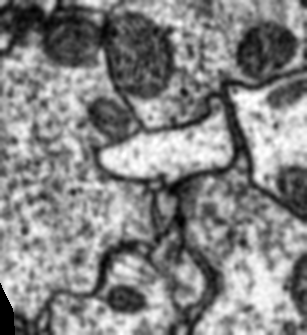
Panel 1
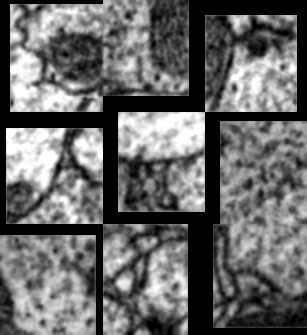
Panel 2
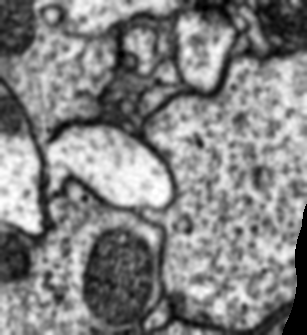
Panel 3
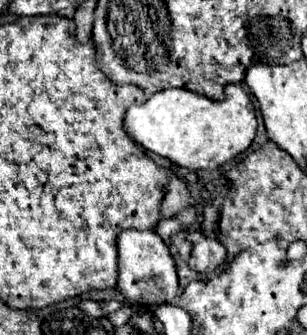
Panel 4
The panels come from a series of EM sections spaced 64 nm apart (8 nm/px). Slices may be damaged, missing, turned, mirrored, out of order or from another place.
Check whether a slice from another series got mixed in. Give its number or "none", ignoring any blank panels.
none

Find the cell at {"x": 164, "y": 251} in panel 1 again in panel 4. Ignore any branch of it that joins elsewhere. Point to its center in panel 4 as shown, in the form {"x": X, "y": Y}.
{"x": 208, "y": 253}

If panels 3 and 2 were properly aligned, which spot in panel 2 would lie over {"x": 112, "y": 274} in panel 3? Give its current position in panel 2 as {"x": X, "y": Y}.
{"x": 178, "y": 25}

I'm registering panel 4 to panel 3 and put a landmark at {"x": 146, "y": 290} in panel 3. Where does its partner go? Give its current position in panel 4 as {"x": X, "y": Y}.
{"x": 109, "y": 25}

